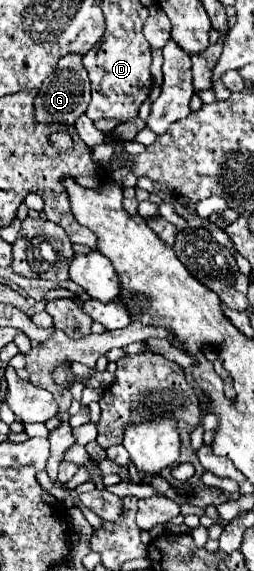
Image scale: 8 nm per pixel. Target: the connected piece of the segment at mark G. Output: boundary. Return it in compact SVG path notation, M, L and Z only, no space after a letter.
M65 55L63 59L59 59L55 73L51 73L49 79L43 81L43 87L39 89L39 95L35 97L35 119L39 123L43 123L43 121L75 123L75 119L87 111L89 99L91 99L89 77L87 77L87 69L83 67L81 55Z

